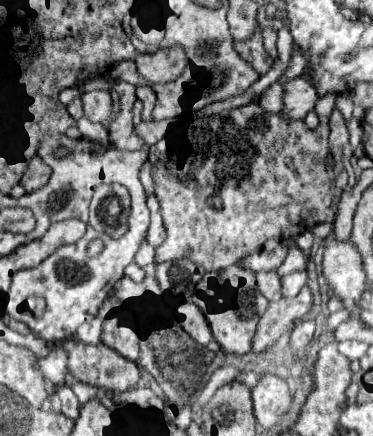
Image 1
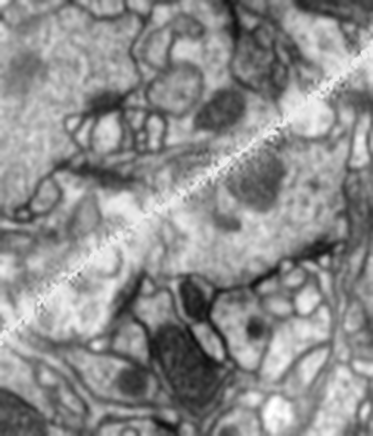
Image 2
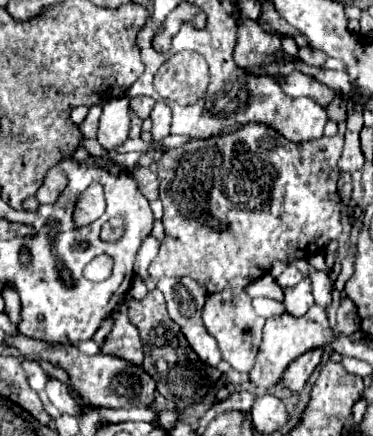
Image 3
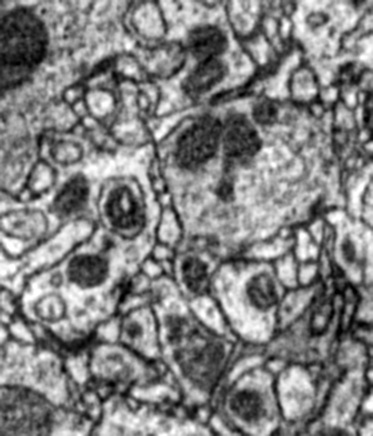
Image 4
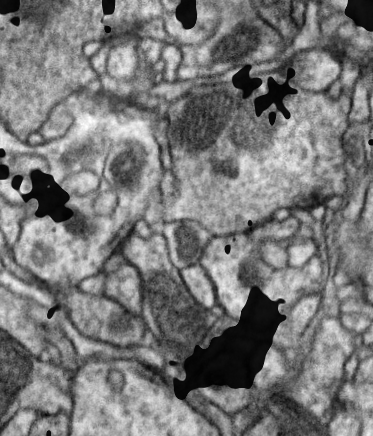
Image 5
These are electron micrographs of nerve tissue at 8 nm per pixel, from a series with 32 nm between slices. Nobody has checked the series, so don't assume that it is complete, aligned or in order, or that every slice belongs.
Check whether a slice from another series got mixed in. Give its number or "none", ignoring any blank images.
none

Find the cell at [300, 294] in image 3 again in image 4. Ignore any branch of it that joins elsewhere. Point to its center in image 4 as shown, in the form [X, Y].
[307, 273]

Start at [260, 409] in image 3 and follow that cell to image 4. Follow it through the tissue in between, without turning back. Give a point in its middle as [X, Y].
[297, 394]

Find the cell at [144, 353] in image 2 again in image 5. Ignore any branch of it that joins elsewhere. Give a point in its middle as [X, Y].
[125, 286]

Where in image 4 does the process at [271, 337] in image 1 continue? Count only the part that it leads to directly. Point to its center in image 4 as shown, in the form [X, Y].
[295, 302]

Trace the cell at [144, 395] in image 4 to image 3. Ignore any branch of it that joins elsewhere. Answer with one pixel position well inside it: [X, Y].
[167, 419]

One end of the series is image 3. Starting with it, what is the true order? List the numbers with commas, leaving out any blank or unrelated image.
3, 2, 5, 1, 4

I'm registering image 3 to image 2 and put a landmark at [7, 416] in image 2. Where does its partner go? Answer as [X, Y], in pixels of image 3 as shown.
[1, 420]

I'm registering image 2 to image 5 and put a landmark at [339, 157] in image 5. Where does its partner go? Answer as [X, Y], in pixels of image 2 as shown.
[341, 204]

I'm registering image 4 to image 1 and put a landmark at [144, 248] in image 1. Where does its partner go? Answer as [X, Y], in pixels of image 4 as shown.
[156, 243]

